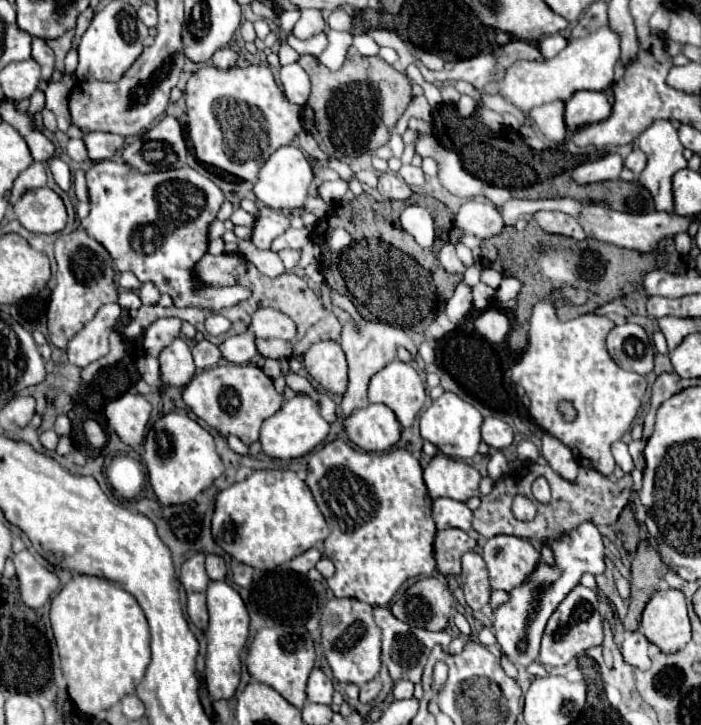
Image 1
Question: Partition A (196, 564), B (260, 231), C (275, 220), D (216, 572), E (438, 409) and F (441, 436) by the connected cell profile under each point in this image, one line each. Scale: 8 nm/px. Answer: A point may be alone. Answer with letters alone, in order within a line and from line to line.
A
B C
D
E F

